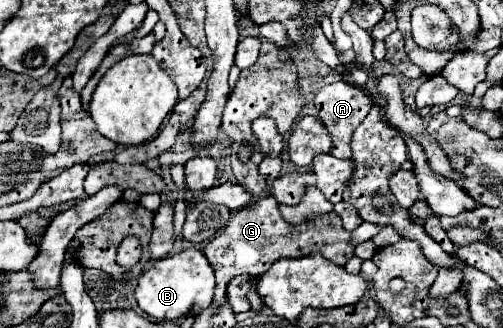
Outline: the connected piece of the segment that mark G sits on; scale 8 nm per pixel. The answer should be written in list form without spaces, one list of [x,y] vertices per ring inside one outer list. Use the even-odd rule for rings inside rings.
[[[271,195],[263,197],[255,205],[247,205],[231,215],[229,225],[223,227],[207,245],[205,257],[209,259],[211,267],[215,269],[215,297],[213,301],[223,301],[225,287],[231,277],[241,273],[261,275],[265,273],[275,261],[279,259],[299,259],[311,253],[321,253],[325,259],[333,261],[335,265],[345,265],[347,259],[353,255],[353,247],[349,245],[349,233],[341,227],[341,219],[335,211],[317,215],[301,225],[289,225],[277,211],[277,203]]]

